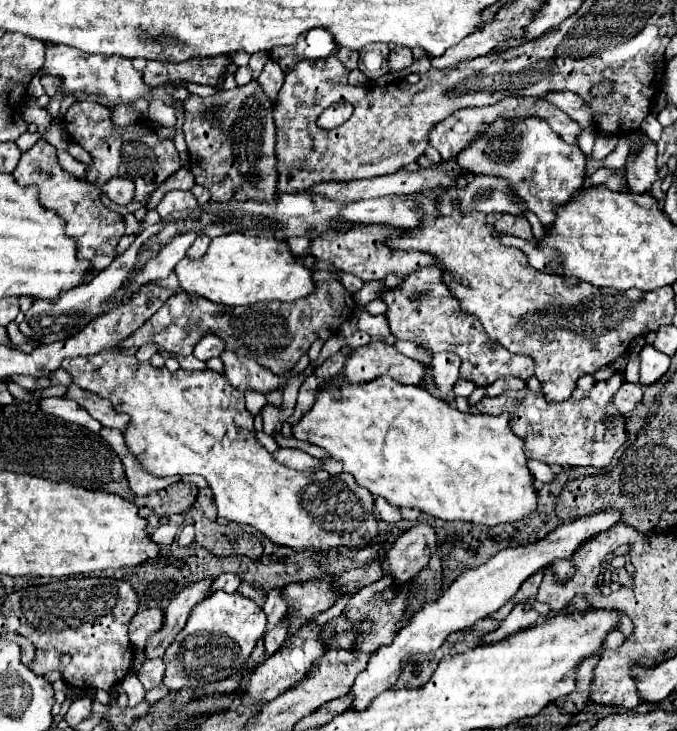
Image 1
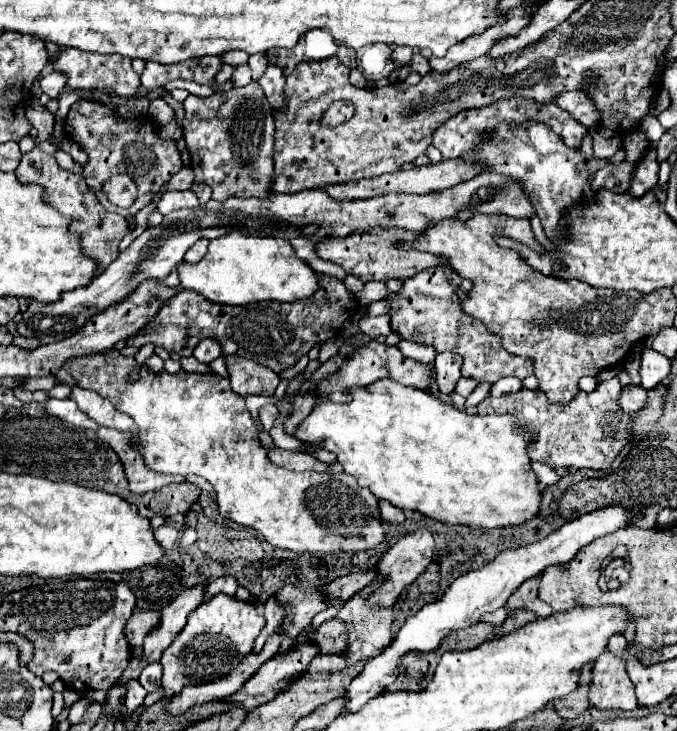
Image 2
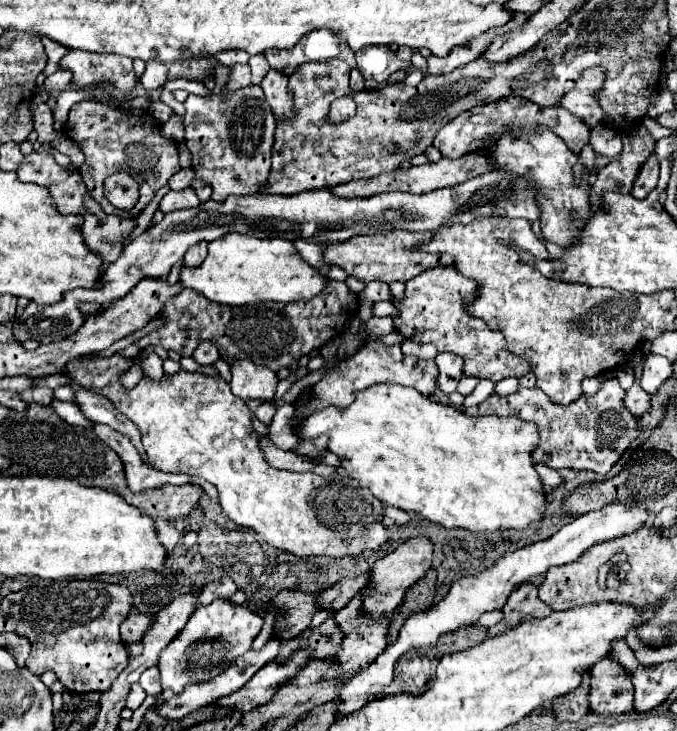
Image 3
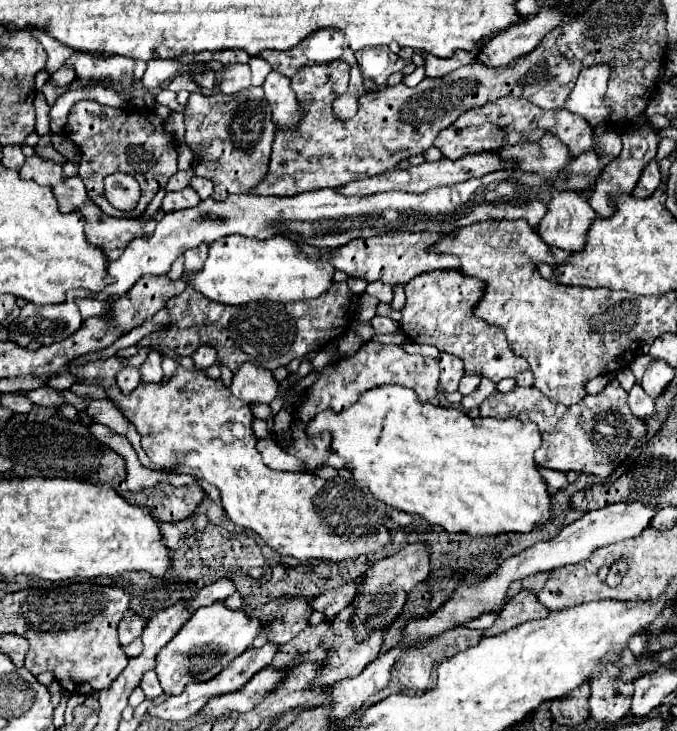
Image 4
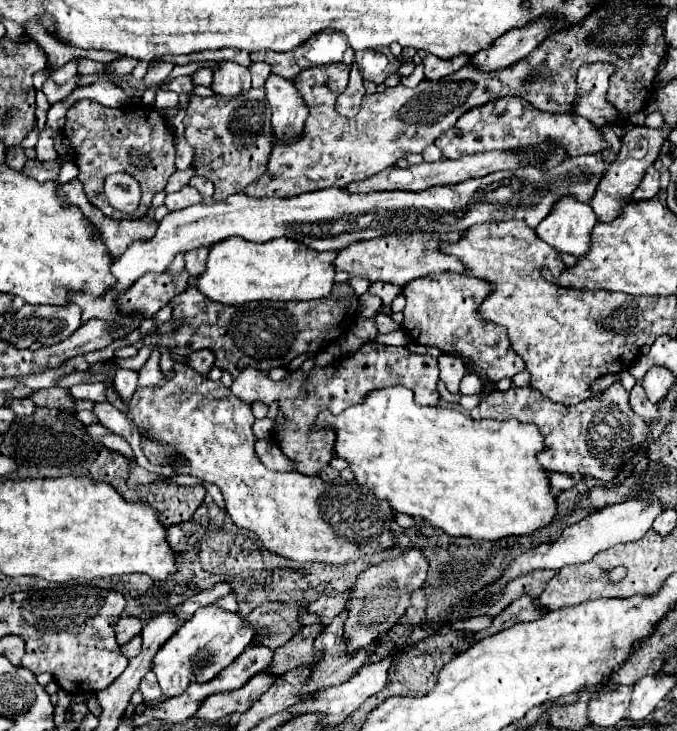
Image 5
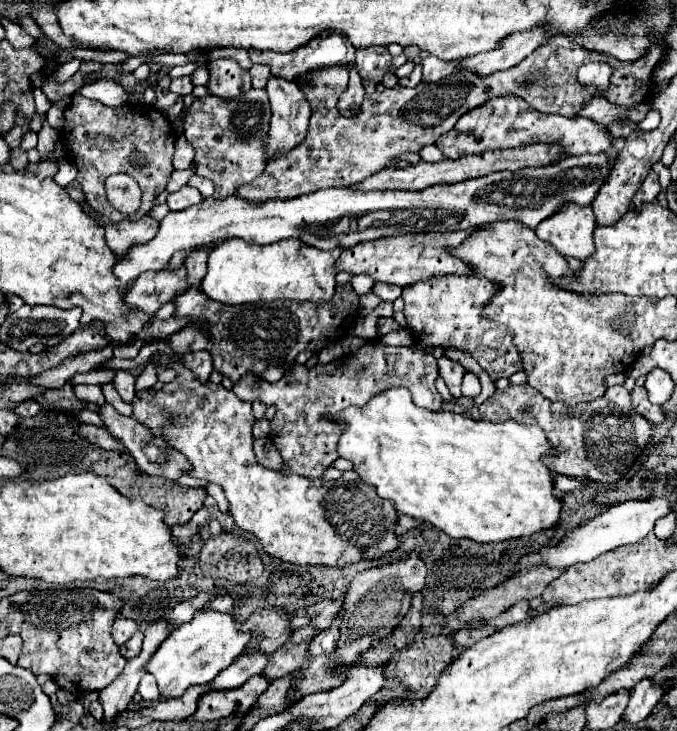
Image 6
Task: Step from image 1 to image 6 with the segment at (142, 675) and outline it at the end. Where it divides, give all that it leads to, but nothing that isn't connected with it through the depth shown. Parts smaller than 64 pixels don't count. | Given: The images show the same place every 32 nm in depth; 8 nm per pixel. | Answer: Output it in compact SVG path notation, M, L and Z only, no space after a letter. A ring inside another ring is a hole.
M146 673L144 675L139 683L138 692L142 694L144 700L156 700L156 698L160 698L160 692L152 674Z

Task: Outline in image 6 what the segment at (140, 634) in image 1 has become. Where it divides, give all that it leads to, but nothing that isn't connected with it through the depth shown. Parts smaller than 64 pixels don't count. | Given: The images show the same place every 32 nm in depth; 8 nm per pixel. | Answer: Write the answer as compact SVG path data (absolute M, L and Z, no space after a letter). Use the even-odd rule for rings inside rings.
M116 618L112 624L112 638L118 646L122 646L134 632L138 630L138 624L134 620L124 620L124 618Z

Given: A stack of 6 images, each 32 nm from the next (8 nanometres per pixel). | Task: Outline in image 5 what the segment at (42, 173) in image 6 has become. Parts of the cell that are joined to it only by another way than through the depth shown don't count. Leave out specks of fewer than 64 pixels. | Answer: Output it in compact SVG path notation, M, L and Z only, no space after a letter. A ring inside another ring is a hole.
M28 160L22 172L28 174L28 176L32 176L32 178L36 178L36 180L40 180L40 182L46 182L46 180L54 180L56 182L60 170L44 170L44 162L40 162L40 160Z

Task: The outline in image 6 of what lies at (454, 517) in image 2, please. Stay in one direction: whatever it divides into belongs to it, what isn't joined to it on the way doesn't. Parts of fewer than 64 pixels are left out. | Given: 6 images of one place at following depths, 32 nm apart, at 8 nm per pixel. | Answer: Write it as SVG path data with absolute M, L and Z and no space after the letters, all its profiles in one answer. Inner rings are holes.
M390 388L388 392L382 392L380 396L372 398L368 402L368 406L364 408L346 408L342 412L342 416L338 418L338 422L342 424L348 424L348 428L344 430L344 434L340 436L340 442L338 442L338 452L342 458L346 460L352 460L354 462L354 470L362 476L364 482L372 484L376 494L380 498L386 498L386 500L392 500L396 504L396 510L400 514L406 514L410 518L416 518L416 520L422 520L422 522L428 522L432 524L434 528L442 530L444 534L448 534L450 538L456 538L456 540L462 540L462 538L468 538L468 540L474 540L478 544L490 544L490 542L506 542L506 540L514 540L514 538L524 538L524 536L532 536L536 532L542 532L542 530L548 530L548 528L554 528L558 522L560 522L560 512L562 512L562 502L558 496L554 496L554 476L552 472L544 466L542 458L544 456L554 456L554 448L548 444L548 438L544 434L544 430L536 424L528 426L528 424L518 424L514 420L510 422L486 422L486 420L472 420L468 416L462 416L462 414L452 414L452 412L432 412L432 410L426 410L426 408L418 408L414 402L412 402L412 396L406 388Z

